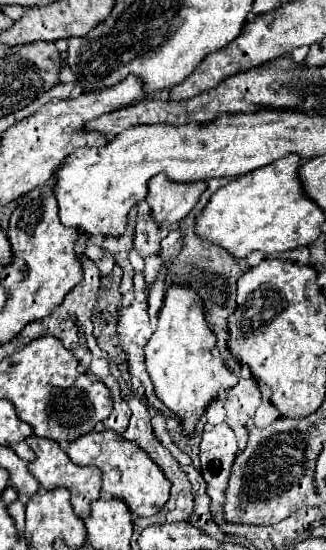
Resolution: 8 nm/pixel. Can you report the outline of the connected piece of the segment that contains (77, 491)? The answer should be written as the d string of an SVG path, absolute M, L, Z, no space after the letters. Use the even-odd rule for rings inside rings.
M29 436L27 438L27 444L31 446L31 450L35 452L35 460L31 460L27 464L29 472L39 480L39 484L45 488L45 490L55 490L59 486L67 488L71 492L71 504L73 504L73 510L75 514L85 520L89 516L89 506L93 500L99 498L99 492L101 492L101 472L95 468L95 466L77 466L71 462L71 458L67 456L65 450L61 450L61 446L53 440L47 440L47 438L37 438L37 436Z

